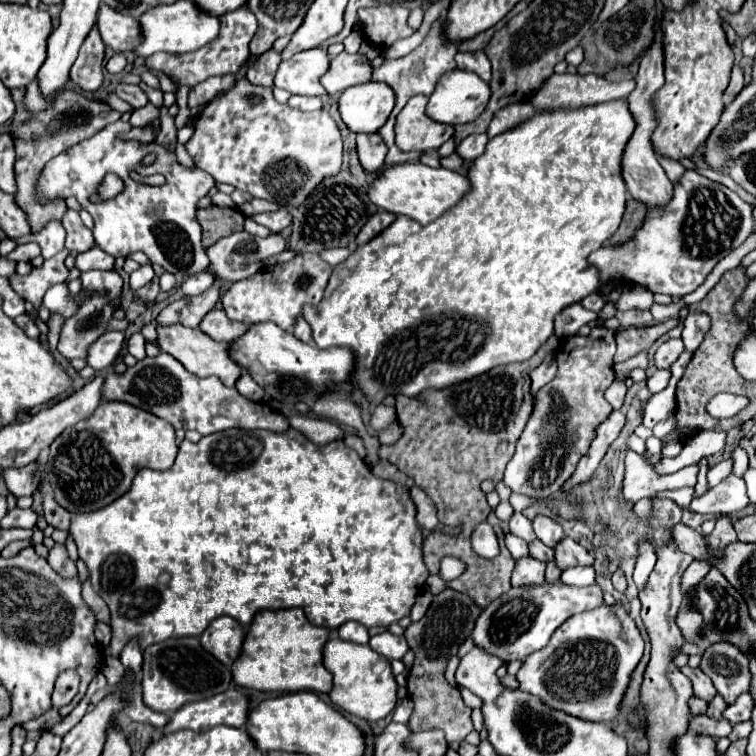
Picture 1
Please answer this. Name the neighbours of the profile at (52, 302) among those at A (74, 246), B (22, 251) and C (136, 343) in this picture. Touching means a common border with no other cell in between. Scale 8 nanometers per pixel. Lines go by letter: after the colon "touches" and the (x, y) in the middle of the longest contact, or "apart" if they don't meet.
A: apart
B: apart
C: apart

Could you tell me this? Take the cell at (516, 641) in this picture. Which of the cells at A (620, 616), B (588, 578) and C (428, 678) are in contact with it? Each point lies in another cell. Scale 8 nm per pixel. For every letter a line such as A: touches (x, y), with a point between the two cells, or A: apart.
A: touches (560, 625)
B: touches (576, 586)
C: touches (475, 622)

